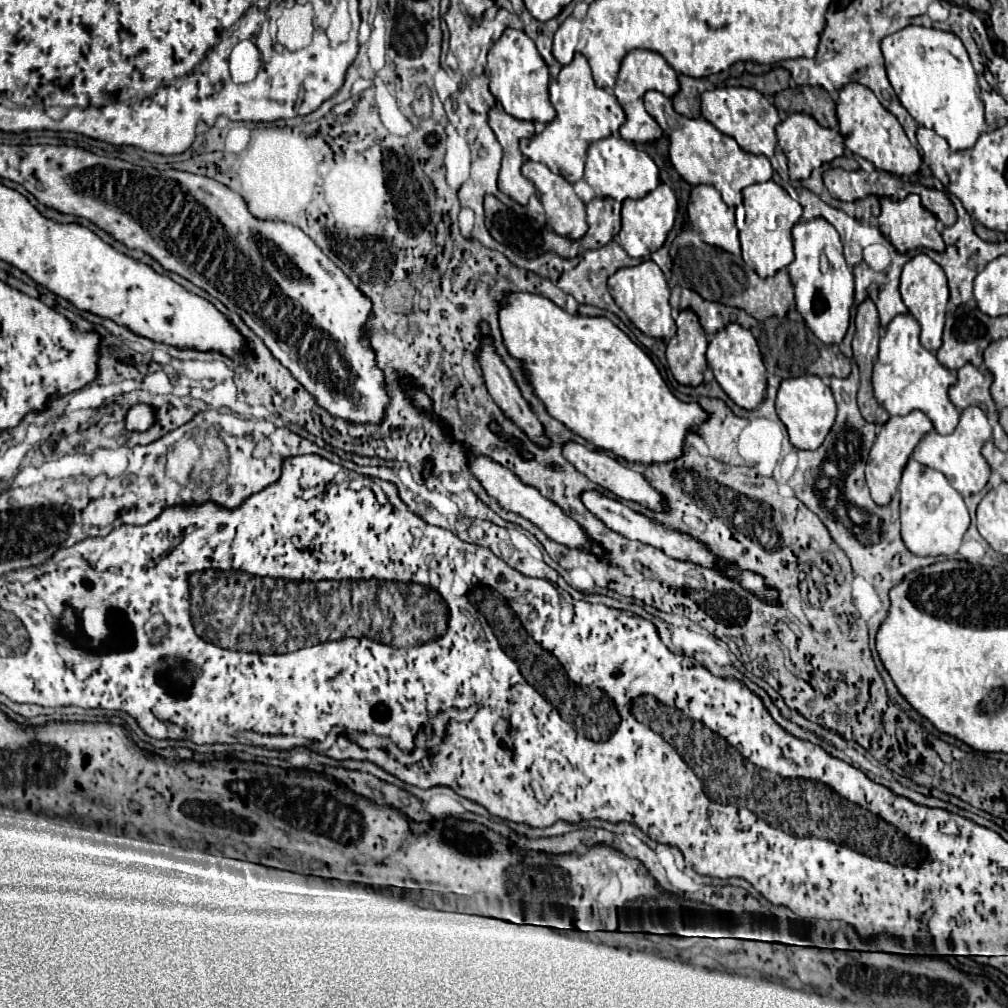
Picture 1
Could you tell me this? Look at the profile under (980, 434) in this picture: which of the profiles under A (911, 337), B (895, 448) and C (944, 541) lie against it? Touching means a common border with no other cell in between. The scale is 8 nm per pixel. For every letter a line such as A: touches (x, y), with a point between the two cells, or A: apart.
A: touches (953, 429)
B: touches (921, 438)
C: touches (939, 472)

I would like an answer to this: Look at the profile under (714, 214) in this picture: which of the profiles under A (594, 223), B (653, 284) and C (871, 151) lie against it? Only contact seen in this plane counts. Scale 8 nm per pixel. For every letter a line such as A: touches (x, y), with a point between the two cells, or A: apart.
A: apart
B: apart
C: apart

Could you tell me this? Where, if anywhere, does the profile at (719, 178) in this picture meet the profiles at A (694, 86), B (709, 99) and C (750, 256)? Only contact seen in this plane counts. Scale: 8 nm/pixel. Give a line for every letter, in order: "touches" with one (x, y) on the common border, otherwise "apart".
A: touches (679, 113)
B: touches (732, 138)
C: touches (748, 186)

